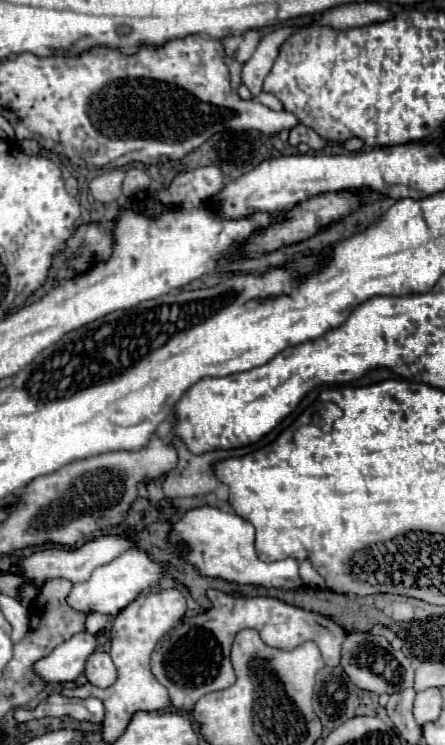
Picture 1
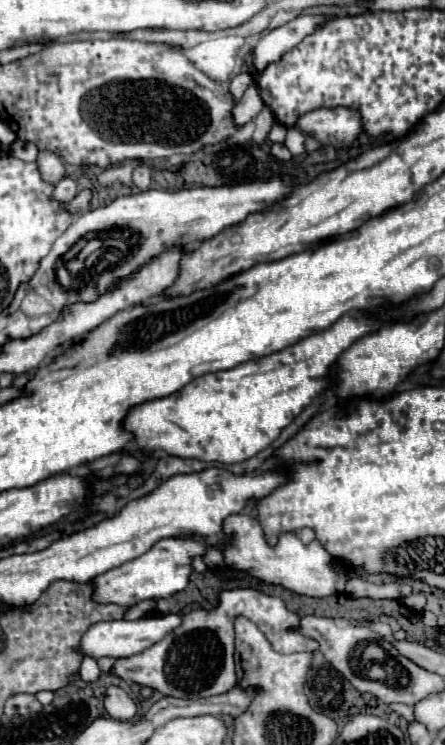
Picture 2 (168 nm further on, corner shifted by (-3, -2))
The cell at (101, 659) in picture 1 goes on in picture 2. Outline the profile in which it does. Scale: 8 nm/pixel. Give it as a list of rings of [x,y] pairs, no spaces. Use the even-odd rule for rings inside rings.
[[[116,686],[106,688],[104,706],[106,706],[106,712],[116,720],[130,720],[136,714],[134,700],[122,688],[116,688]]]

